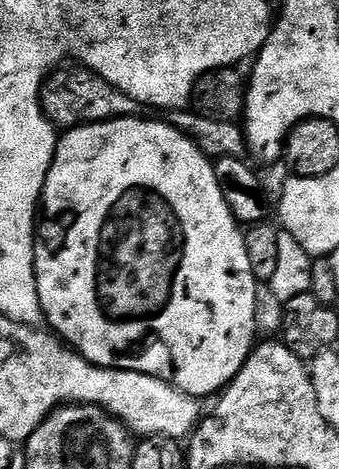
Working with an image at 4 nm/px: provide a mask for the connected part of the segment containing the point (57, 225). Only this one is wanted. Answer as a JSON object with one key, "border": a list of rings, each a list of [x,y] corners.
{"border":[[[139,114],[121,116],[115,120],[98,120],[94,124],[79,124],[77,128],[61,133],[42,191],[40,212],[44,218],[37,221],[34,237],[34,273],[42,315],[45,323],[50,323],[49,327],[73,351],[98,368],[118,368],[121,372],[148,374],[176,386],[187,396],[213,397],[236,379],[256,347],[254,327],[258,324],[260,281],[252,274],[243,229],[228,202],[224,202],[222,184],[216,178],[211,157],[205,156],[190,137],[179,128],[173,128],[165,119],[145,120],[144,116]]]}

